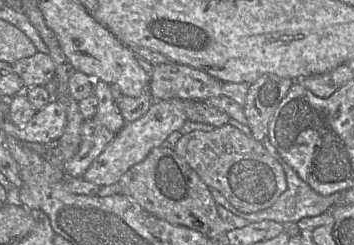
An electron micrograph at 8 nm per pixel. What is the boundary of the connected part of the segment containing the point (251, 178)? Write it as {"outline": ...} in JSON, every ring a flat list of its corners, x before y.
{"outline":[[228,123,212,131,194,130,187,133,178,140,174,150,209,188,218,190,235,208,246,213,271,207,287,188,281,164,269,154,262,142]]}

